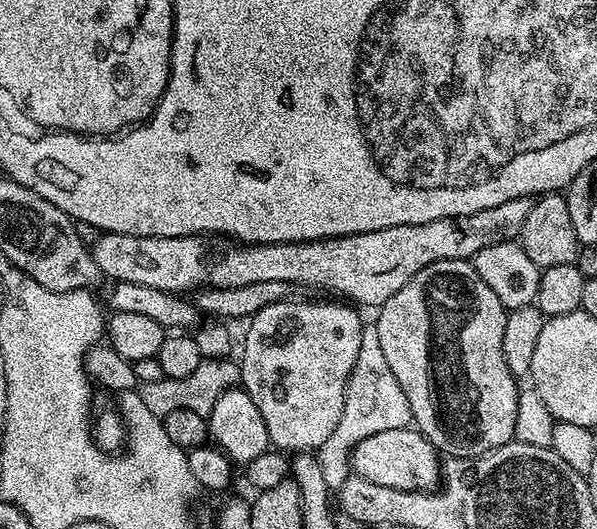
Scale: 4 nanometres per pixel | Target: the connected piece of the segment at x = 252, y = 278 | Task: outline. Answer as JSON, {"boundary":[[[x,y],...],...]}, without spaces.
{"boundary":[[[521,197],[520,199],[508,199],[508,203],[500,203],[500,207],[488,207],[488,211],[476,211],[472,215],[467,217],[449,217],[448,219],[440,219],[439,221],[433,221],[432,223],[420,223],[419,225],[401,225],[400,227],[384,227],[384,231],[372,231],[371,233],[361,233],[360,235],[344,235],[343,237],[329,237],[328,239],[320,239],[319,241],[293,241],[292,243],[276,243],[275,245],[244,245],[231,238],[223,237],[221,235],[215,235],[212,233],[197,233],[196,235],[184,235],[183,237],[137,237],[136,235],[120,235],[119,233],[103,233],[101,239],[92,246],[92,252],[96,263],[102,268],[103,274],[108,278],[111,277],[111,282],[117,283],[124,281],[126,283],[144,283],[144,287],[156,287],[160,291],[168,291],[169,293],[183,294],[186,290],[197,291],[199,289],[205,289],[207,287],[212,289],[223,289],[224,287],[248,287],[248,283],[268,283],[268,281],[279,281],[280,283],[288,283],[292,287],[298,287],[298,285],[311,285],[314,289],[331,289],[334,293],[343,293],[343,298],[346,298],[349,302],[362,305],[374,305],[373,307],[380,307],[388,299],[392,299],[392,295],[396,295],[396,291],[400,291],[400,287],[404,287],[404,283],[408,283],[411,279],[418,274],[421,269],[428,267],[432,263],[437,261],[465,261],[467,259],[473,259],[480,251],[484,251],[484,247],[492,247],[492,243],[504,243],[505,241],[512,241],[522,236],[522,229],[525,227],[525,223],[528,220],[528,213],[532,211],[535,202],[529,197]]]}

